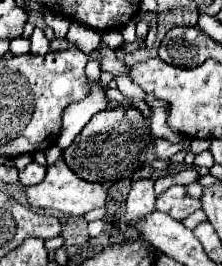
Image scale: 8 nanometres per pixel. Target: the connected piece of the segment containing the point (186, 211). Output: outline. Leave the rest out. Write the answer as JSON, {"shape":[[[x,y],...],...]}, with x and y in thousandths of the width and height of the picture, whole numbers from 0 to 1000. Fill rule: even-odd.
{"shape":[[[806,695],[806,711],[797,703],[761,703],[743,726],[725,726],[707,741],[698,786],[725,793],[725,801],[770,808],[797,831],[824,831],[842,808],[860,808],[869,793],[905,786],[905,756],[896,748],[860,748],[842,733],[833,703]],[[734,748],[752,748],[752,756],[734,756]]]}

